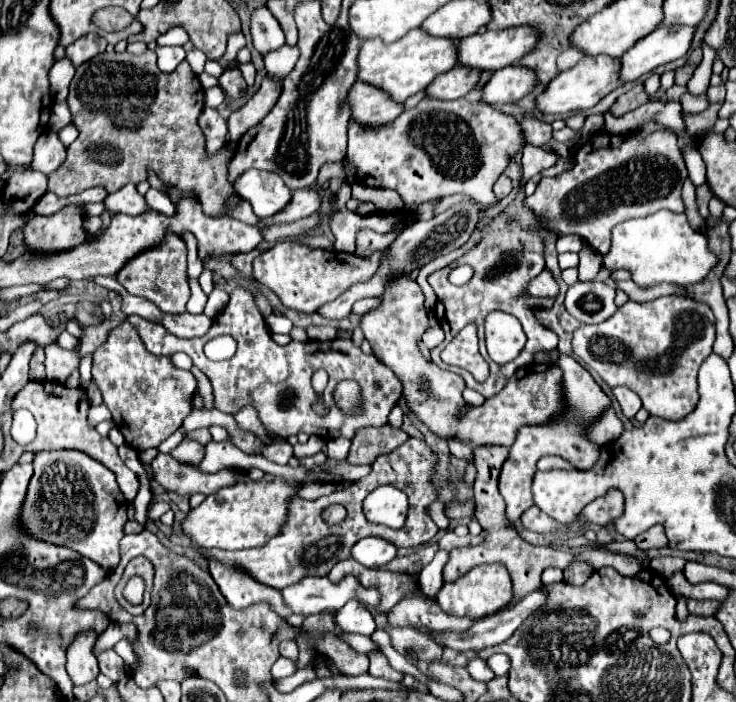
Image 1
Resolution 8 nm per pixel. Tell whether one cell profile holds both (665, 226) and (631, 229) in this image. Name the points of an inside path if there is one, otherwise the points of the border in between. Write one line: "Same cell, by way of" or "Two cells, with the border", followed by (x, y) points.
Same cell, by way of (648, 227)

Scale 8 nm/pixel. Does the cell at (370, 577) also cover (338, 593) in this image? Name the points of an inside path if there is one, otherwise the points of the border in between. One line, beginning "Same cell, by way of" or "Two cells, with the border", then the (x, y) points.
Two cells, with the border (327, 576), (331, 581), (337, 582), (347, 575), (354, 575), (360, 581), (360, 584), (363, 584), (366, 588), (378, 589), (381, 594), (382, 603)

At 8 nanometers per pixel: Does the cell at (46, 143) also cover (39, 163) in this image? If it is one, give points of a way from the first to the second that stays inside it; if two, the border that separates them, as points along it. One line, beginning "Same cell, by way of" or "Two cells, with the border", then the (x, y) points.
Same cell, by way of (45, 153)

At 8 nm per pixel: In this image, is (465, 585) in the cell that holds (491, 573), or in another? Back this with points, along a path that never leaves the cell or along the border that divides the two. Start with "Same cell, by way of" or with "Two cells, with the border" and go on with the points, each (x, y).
Same cell, by way of (475, 588)

